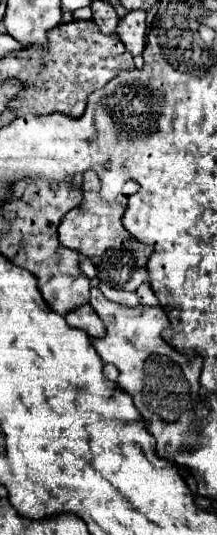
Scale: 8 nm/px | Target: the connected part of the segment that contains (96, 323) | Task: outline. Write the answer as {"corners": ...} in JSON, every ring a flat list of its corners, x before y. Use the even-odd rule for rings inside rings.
{"corners":[[83,305,83,307,77,307,77,311,71,311,69,315,65,315,67,323,71,327,77,327,77,329,83,329,87,331,93,339,101,339,105,337,105,325,101,321,101,317,93,311,93,307,89,305]]}

